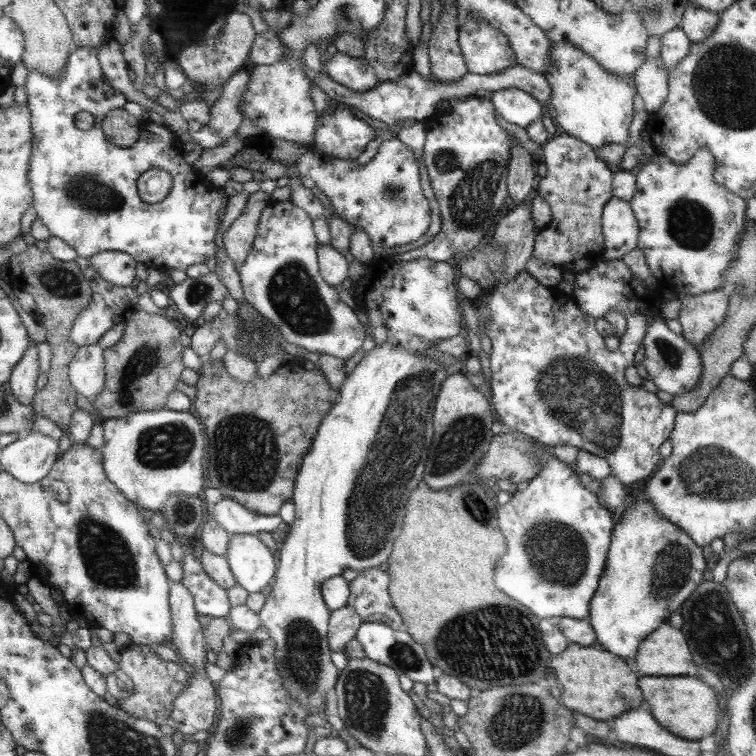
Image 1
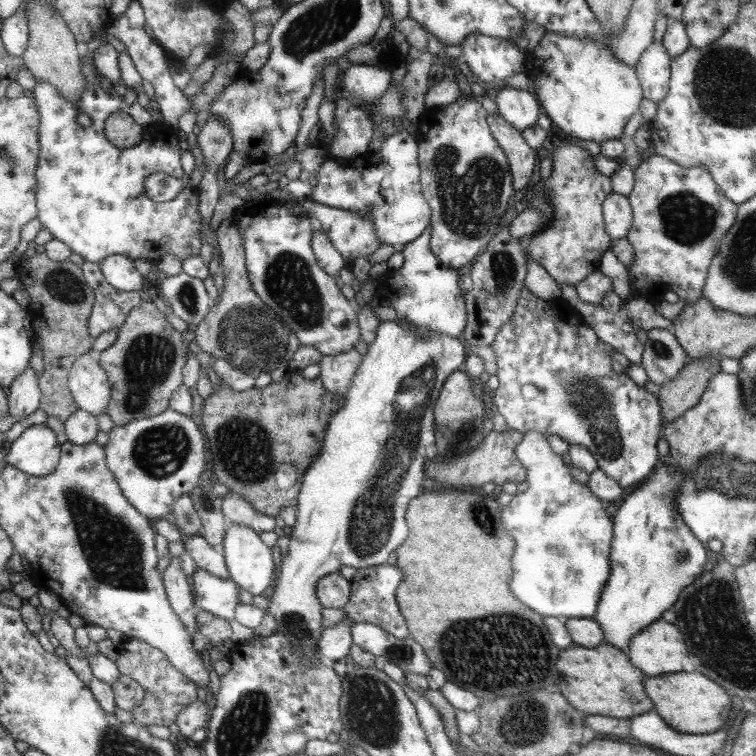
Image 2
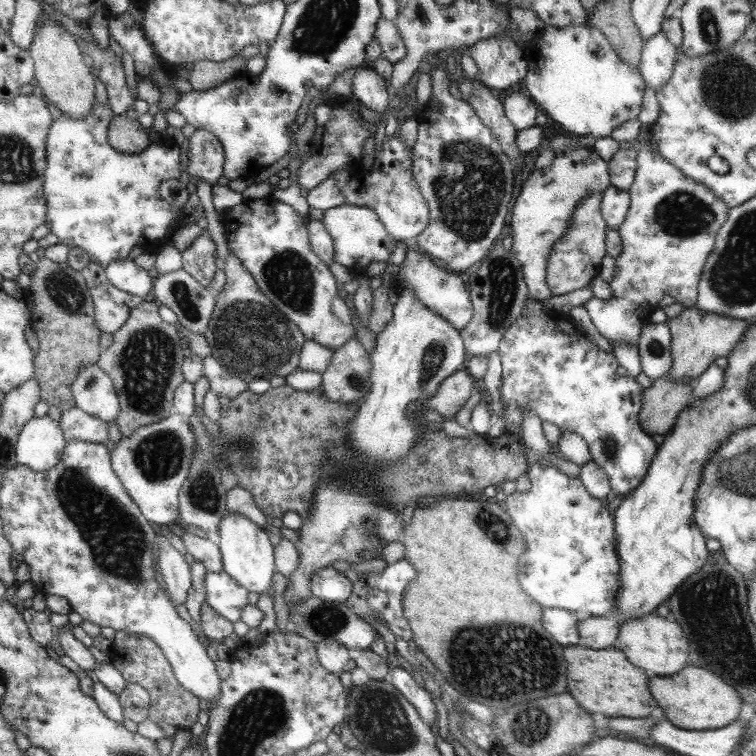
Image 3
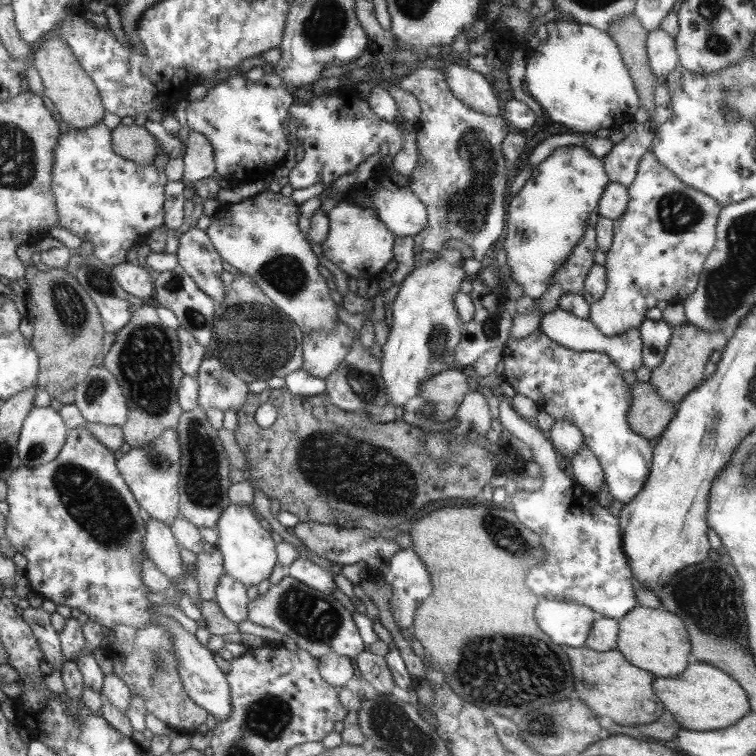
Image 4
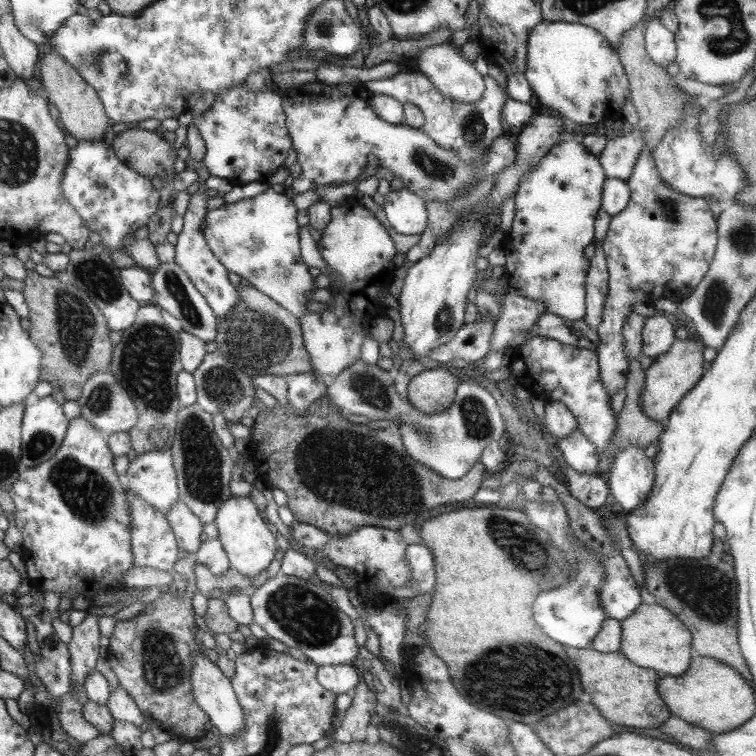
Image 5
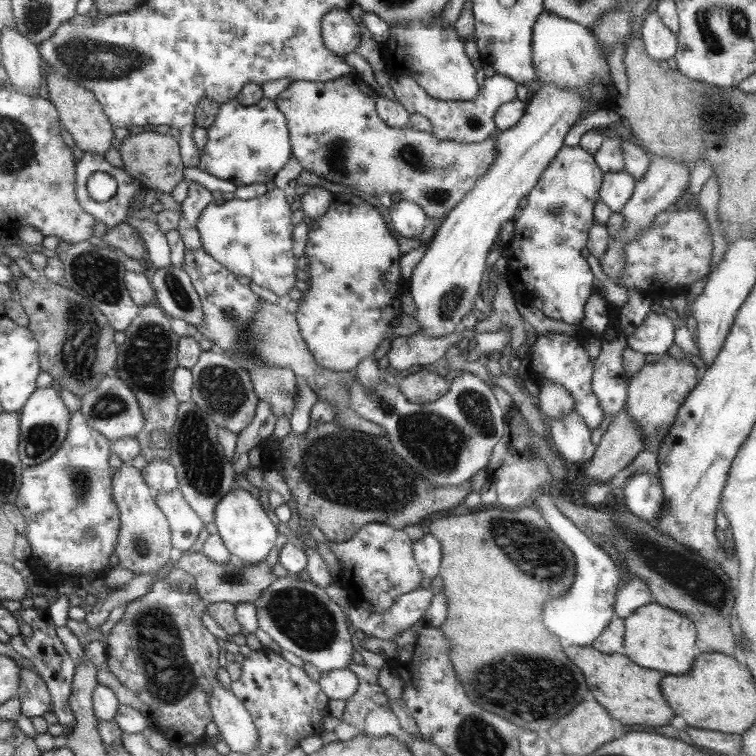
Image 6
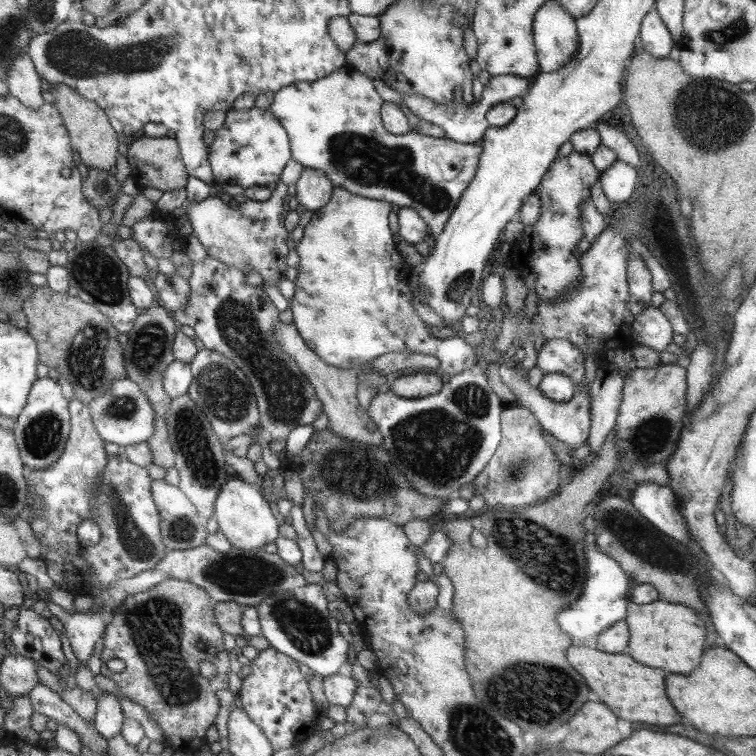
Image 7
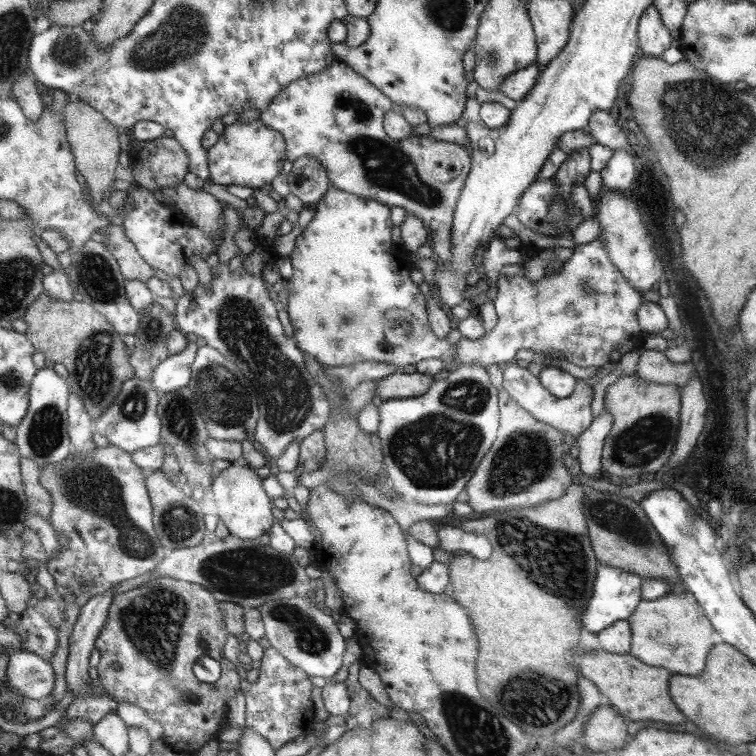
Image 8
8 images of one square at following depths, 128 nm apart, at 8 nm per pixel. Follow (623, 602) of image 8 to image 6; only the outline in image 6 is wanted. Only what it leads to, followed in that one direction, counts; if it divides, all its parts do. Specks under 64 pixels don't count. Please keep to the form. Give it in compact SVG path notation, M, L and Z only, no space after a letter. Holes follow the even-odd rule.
M540 492L533 506L541 512L541 515L548 521L549 528L560 536L560 540L564 540L564 544L574 554L577 561L577 578L566 596L546 604L546 626L556 636L568 640L574 646L590 647L616 616L614 601L616 601L618 586L622 581L620 570L602 547L596 545L592 538L584 534L560 512L551 500L551 495L552 492Z

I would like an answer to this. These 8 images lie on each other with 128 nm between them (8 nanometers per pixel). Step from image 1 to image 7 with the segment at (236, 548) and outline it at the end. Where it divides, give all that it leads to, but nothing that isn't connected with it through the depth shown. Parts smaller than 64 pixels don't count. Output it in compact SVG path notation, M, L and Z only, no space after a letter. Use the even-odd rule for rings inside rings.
M238 474L235 477L229 476L218 491L216 518L218 518L220 532L228 538L231 547L247 551L262 549L278 539L278 520L274 518L270 504L254 488L254 483L244 481Z

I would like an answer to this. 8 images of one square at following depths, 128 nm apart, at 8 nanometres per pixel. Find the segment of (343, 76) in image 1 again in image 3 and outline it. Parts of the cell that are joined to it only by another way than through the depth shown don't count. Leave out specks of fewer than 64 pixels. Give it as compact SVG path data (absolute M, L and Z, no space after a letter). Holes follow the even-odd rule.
M366 65L358 68L352 84L352 94L363 102L368 109L380 113L388 112L392 103L388 102L388 87L386 81Z

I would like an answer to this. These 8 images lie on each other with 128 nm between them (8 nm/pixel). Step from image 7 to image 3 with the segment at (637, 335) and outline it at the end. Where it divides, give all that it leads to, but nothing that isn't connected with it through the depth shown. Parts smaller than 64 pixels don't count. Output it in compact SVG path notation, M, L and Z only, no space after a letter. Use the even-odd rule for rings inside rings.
M665 322L650 323L650 326L642 332L637 342L642 372L652 380L660 379L668 374L673 366L672 330Z

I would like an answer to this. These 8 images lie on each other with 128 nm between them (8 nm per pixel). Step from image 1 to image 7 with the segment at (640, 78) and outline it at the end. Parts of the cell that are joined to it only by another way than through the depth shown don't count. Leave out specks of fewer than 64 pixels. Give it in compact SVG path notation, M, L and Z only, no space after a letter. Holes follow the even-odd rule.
M650 11L642 20L641 39L644 51L657 59L669 57L675 41L658 11Z

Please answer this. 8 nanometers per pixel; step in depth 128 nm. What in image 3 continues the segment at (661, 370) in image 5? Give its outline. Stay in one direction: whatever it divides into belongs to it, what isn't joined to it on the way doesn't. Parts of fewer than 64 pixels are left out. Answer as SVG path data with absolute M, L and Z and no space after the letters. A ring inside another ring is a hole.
M684 308L676 317L668 319L672 330L673 366L668 372L670 380L696 380L719 356L728 356L741 342L742 336L749 330L748 321L736 320L718 314L702 312L700 308Z

